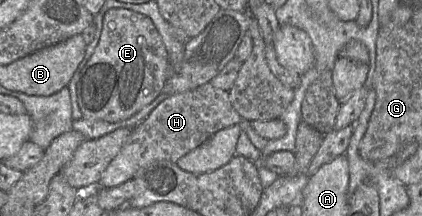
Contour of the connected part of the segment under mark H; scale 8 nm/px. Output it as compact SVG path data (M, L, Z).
M209 82L193 90L169 96L132 130L118 154L102 172L97 187L116 187L131 180L140 169L153 162L176 163L216 132L239 124L241 120L242 117L230 102L228 91L215 88Z

